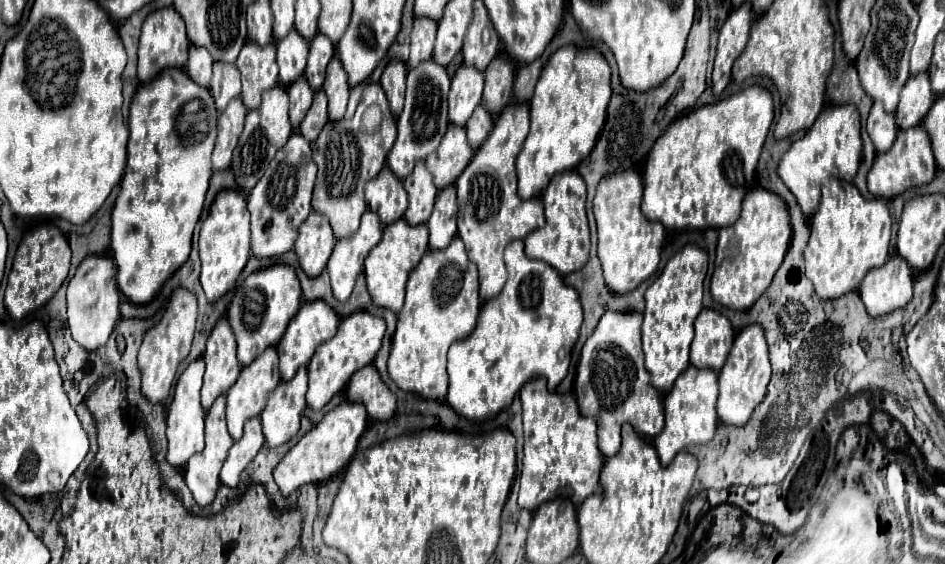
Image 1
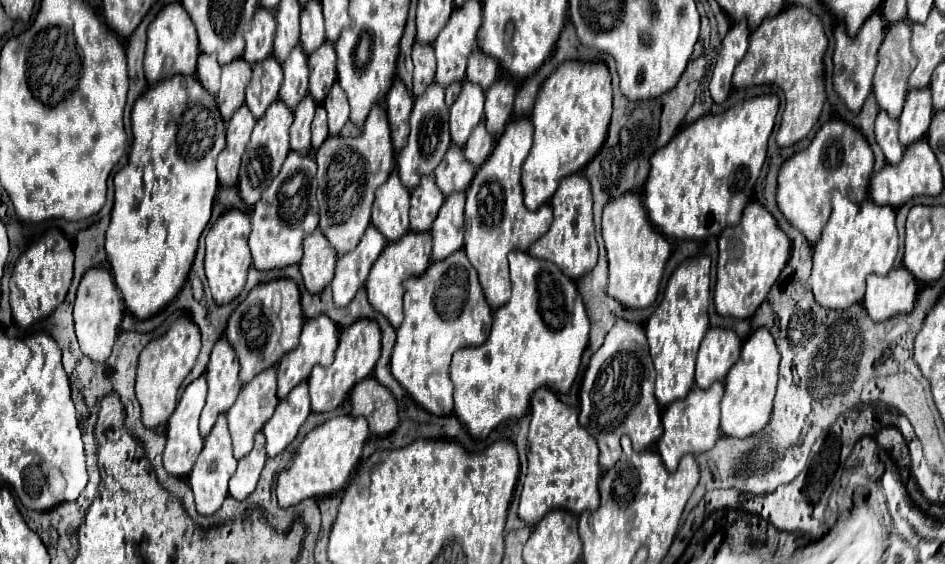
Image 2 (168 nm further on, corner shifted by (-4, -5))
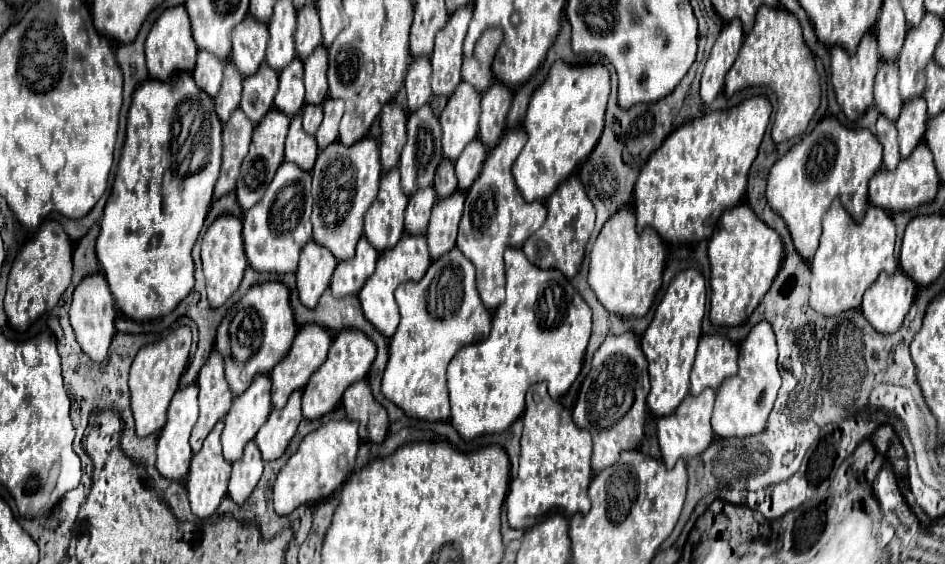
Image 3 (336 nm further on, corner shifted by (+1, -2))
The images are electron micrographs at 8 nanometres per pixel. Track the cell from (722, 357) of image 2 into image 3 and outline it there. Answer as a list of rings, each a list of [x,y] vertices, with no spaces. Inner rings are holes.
[[[703,335],[691,371],[691,393],[699,395],[707,387],[717,389],[727,377],[733,377],[733,373],[737,373],[737,345],[727,335]]]

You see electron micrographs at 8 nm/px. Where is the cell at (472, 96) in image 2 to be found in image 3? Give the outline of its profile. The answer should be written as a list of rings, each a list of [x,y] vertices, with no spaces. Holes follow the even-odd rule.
[[[461,81],[461,85],[449,97],[447,107],[439,117],[443,127],[443,155],[447,159],[457,161],[467,143],[477,137],[479,101],[481,93],[477,93],[477,89],[465,81]]]

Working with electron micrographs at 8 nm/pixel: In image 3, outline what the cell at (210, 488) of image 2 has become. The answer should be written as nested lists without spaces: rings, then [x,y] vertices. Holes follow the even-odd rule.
[[[217,421],[217,425],[213,427],[213,431],[207,435],[201,451],[193,455],[191,469],[189,469],[189,475],[187,475],[187,483],[185,485],[187,485],[187,493],[189,493],[189,501],[191,501],[191,511],[199,519],[211,517],[217,511],[221,499],[227,493],[231,463],[225,461],[225,457],[221,455],[221,443],[219,443],[221,431],[223,431],[223,421]]]

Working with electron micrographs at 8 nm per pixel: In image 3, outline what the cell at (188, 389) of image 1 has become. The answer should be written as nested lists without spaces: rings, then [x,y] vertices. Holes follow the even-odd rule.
[[[195,383],[179,389],[171,399],[171,405],[169,405],[169,411],[167,411],[167,423],[165,423],[165,427],[161,429],[161,435],[159,435],[157,469],[161,471],[163,477],[173,479],[173,481],[183,481],[187,477],[187,471],[189,471],[189,463],[191,463],[191,457],[193,457],[193,451],[189,447],[189,435],[191,435],[191,429],[193,429],[193,425],[197,421],[197,413],[199,413],[197,397],[199,397],[199,387]]]

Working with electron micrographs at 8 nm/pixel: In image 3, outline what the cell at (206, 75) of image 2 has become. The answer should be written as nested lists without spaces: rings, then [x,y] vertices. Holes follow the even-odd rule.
[[[199,51],[197,53],[197,65],[193,69],[193,79],[197,81],[197,87],[205,93],[209,93],[211,97],[215,97],[219,93],[221,87],[221,67],[223,61],[217,59],[217,55],[209,53],[209,51]]]

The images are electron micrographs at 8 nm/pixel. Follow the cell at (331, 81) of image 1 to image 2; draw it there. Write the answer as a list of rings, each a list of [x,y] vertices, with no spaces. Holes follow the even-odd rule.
[[[334,82],[334,86],[330,88],[326,100],[324,100],[324,108],[328,112],[328,130],[330,130],[330,136],[338,136],[340,130],[344,128],[344,124],[348,122],[348,100],[346,100],[346,94],[342,92],[340,84]]]

